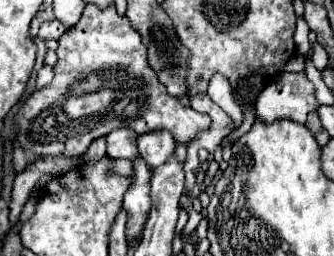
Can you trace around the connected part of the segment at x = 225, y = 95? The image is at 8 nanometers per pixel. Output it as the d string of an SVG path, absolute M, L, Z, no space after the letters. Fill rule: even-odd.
M214 75L214 77L210 79L207 94L210 95L210 99L212 99L216 105L220 105L220 107L230 115L234 127L238 129L238 127L242 125L242 117L244 117L244 115L242 115L238 103L234 101L232 87L228 79L222 77L222 75Z

